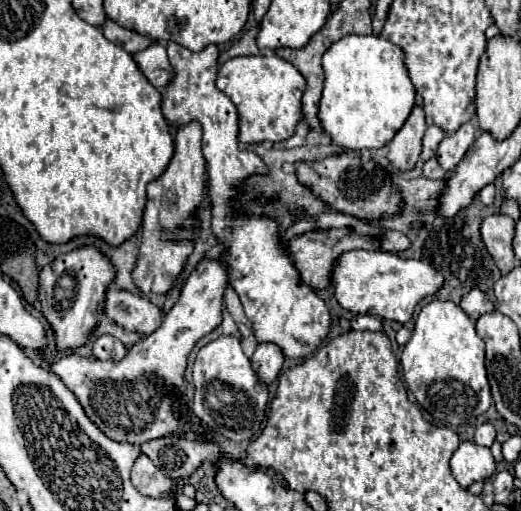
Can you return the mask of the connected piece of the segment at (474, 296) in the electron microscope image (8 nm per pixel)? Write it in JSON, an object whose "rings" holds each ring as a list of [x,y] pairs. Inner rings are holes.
{"rings":[[[469,290],[469,294],[465,294],[465,298],[461,298],[459,306],[473,318],[477,320],[481,314],[487,314],[491,310],[495,310],[493,302],[487,298],[485,292],[481,290]]]}

